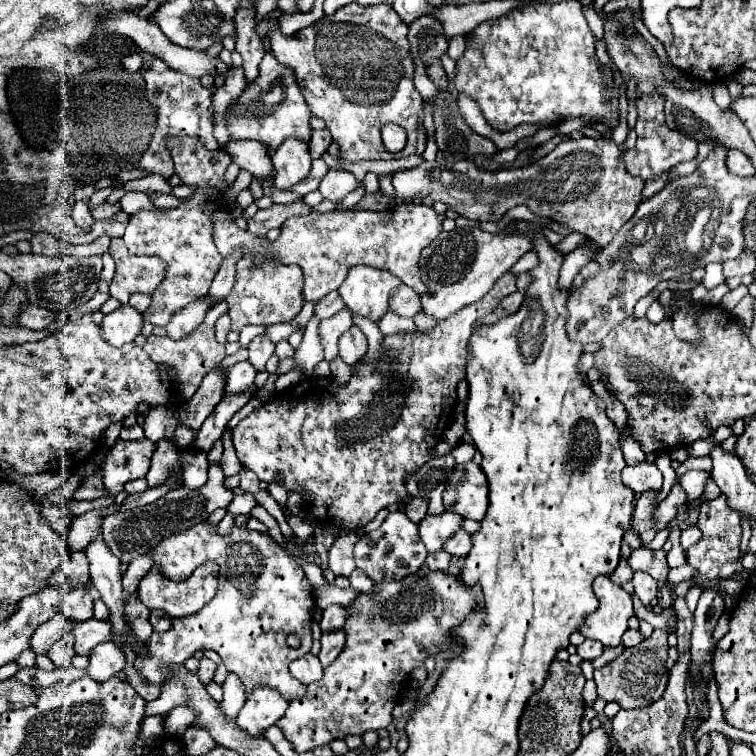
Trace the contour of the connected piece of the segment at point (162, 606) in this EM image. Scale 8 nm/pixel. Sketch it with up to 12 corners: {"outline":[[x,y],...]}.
{"outline":[[216,563],[199,566],[187,580],[151,568],[137,594],[149,610],[181,618],[215,596]]}

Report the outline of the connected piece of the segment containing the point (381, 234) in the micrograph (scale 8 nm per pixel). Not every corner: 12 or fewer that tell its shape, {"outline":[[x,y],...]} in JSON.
{"outline":[[387,212],[291,216],[273,242],[303,270],[305,300],[347,270],[389,270],[425,292],[419,254],[443,216]]}

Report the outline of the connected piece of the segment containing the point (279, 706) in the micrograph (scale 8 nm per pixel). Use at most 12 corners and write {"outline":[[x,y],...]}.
{"outline":[[257,686],[237,724],[251,736],[285,714],[289,700],[275,688]]}

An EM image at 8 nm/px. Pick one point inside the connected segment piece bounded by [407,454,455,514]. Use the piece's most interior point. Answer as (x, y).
(428, 484)

